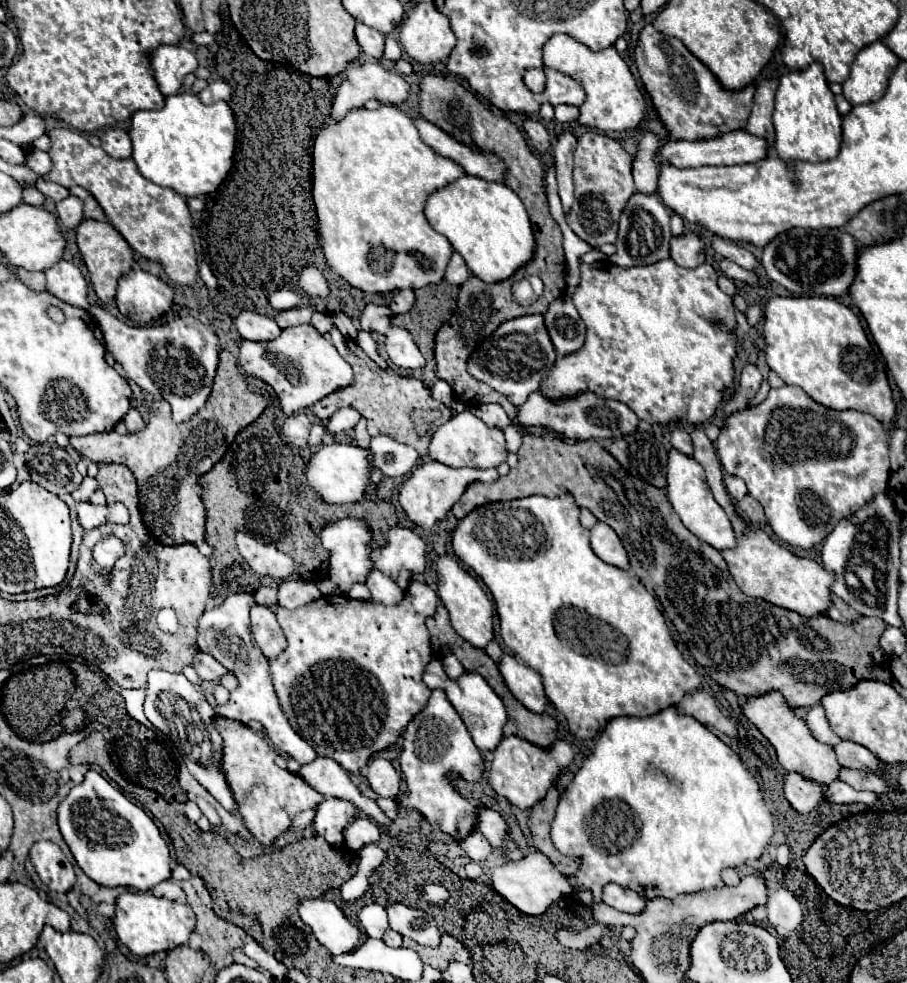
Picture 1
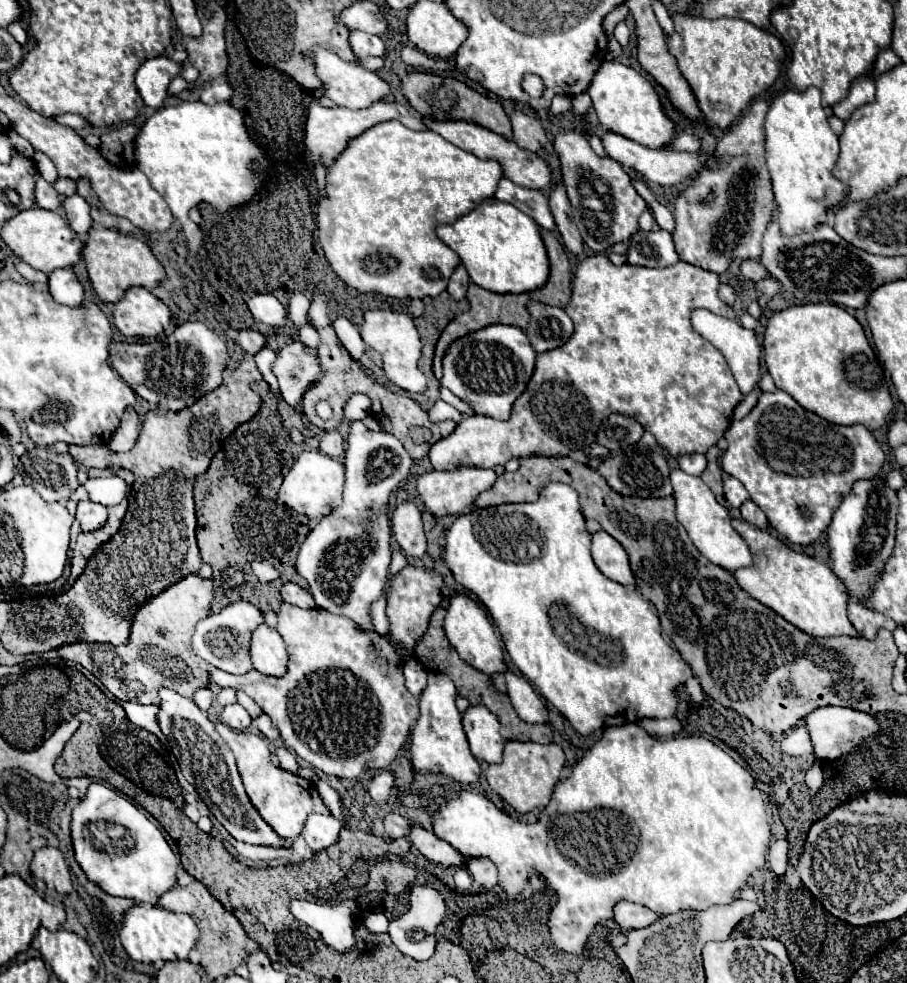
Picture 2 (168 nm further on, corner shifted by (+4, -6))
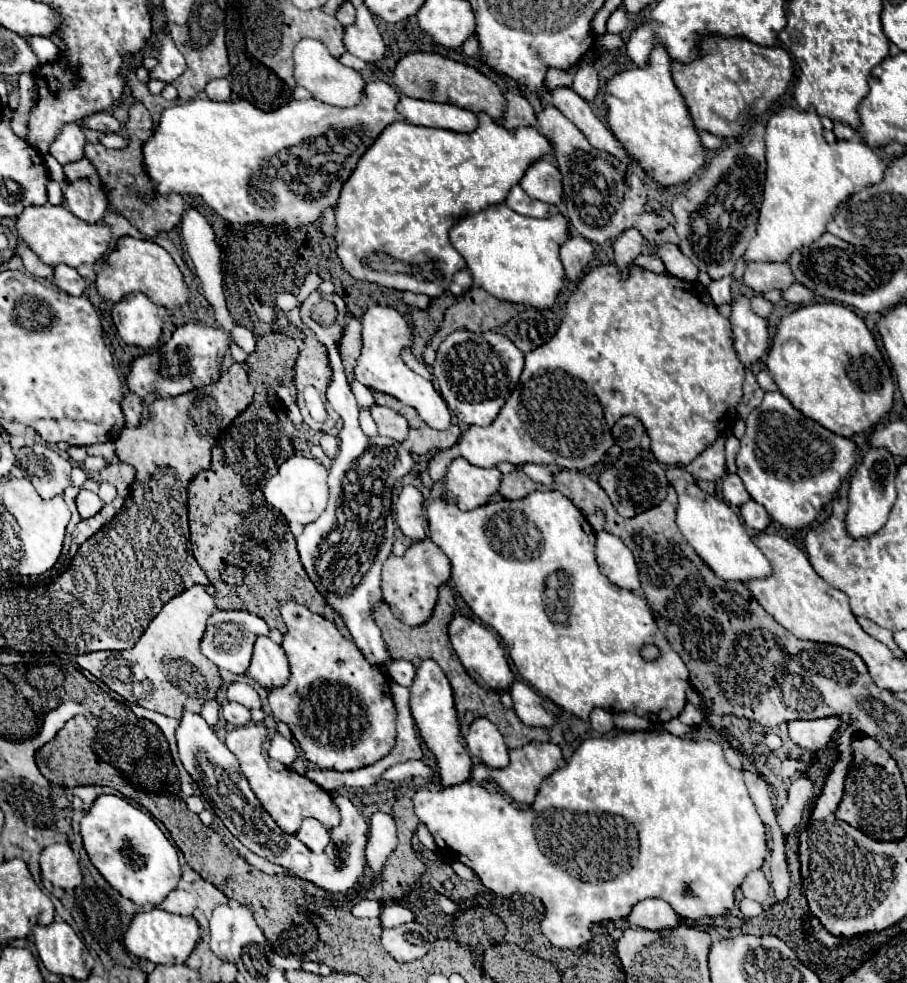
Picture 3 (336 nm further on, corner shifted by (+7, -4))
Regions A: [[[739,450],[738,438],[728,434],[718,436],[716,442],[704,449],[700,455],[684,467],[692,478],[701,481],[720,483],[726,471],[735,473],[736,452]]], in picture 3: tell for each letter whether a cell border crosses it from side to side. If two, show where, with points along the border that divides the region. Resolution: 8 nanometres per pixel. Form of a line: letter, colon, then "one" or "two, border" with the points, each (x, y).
A: two, border (726, 435), (724, 438), (724, 461), (728, 470)

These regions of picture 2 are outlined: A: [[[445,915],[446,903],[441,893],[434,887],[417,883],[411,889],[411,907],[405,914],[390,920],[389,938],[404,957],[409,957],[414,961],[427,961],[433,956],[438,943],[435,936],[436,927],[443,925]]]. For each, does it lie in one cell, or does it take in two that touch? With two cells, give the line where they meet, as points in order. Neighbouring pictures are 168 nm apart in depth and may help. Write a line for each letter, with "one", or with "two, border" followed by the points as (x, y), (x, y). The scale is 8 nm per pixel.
A: one

